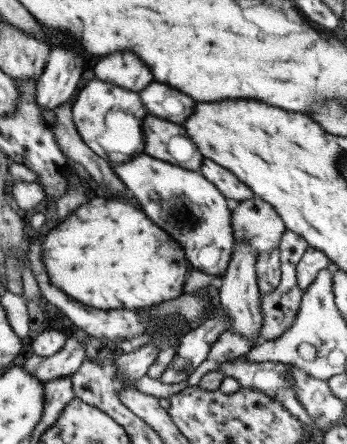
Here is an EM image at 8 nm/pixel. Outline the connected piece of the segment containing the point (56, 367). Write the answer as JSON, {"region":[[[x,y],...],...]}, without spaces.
{"region":[[[69,333],[66,336],[61,349],[57,353],[50,355],[49,357],[39,357],[39,356],[30,356],[25,359],[25,362],[21,365],[33,377],[39,379],[39,383],[47,383],[51,379],[57,379],[57,377],[63,377],[63,375],[71,375],[77,371],[81,360],[85,358],[85,345],[81,343],[81,336],[75,333]]]}

